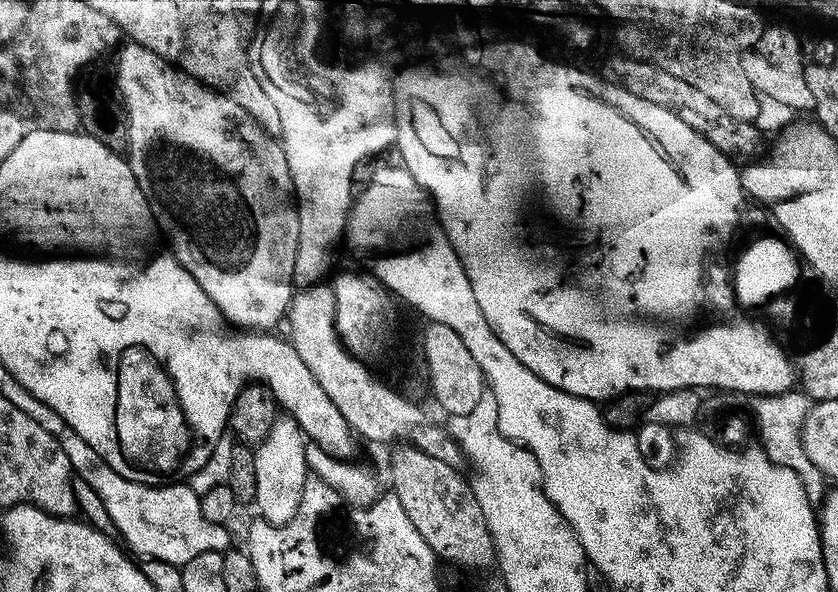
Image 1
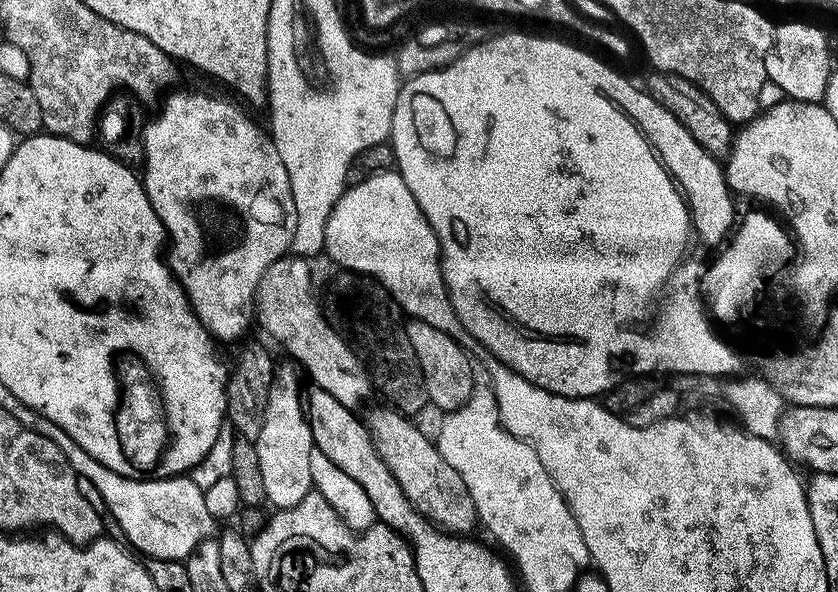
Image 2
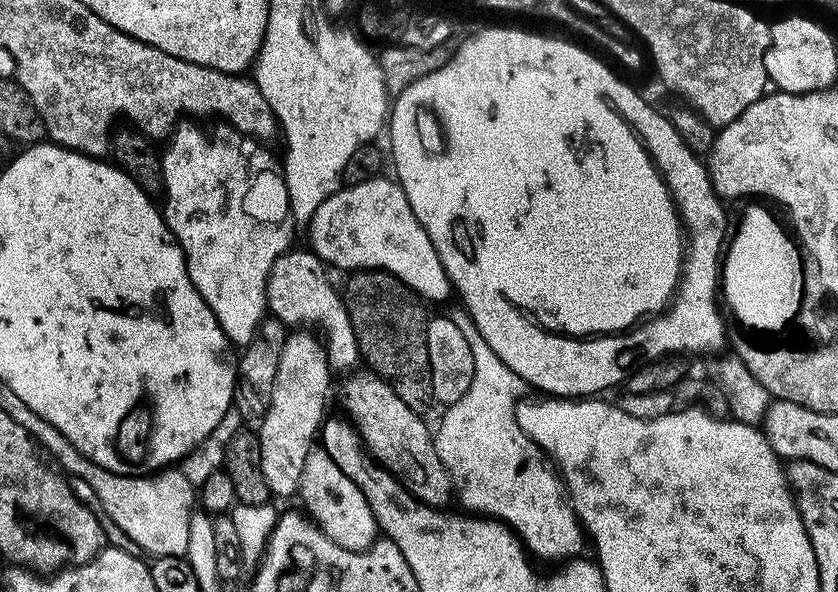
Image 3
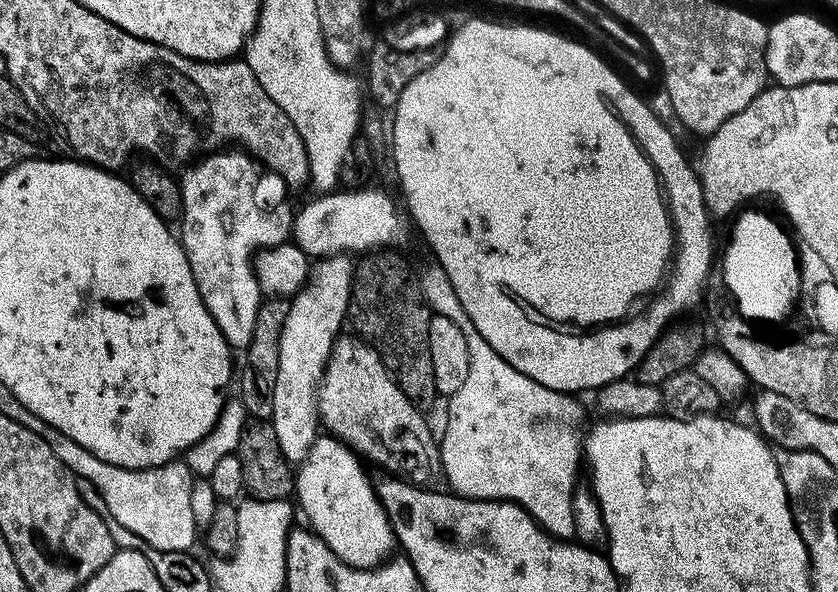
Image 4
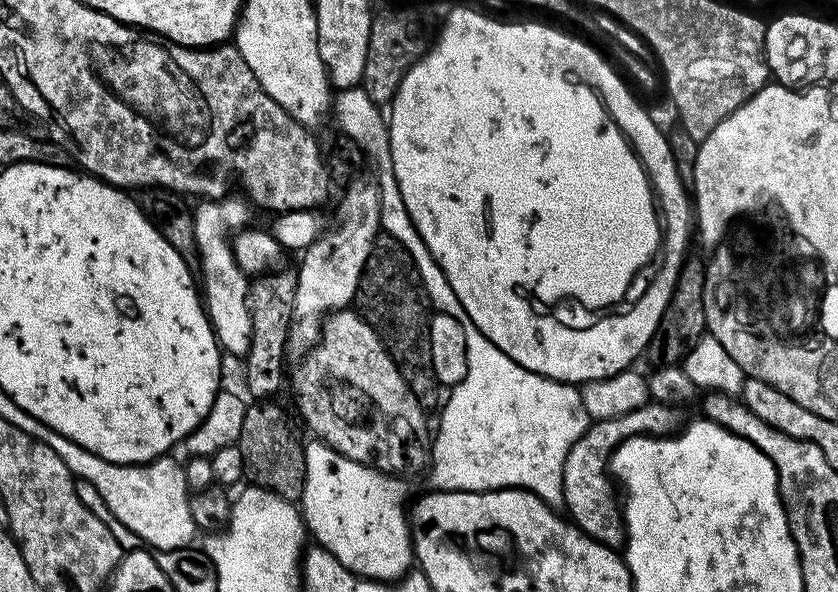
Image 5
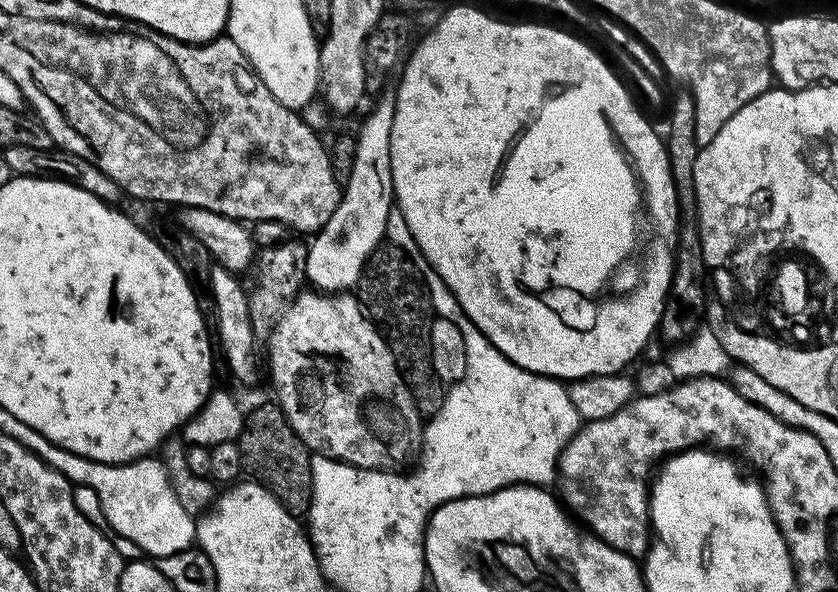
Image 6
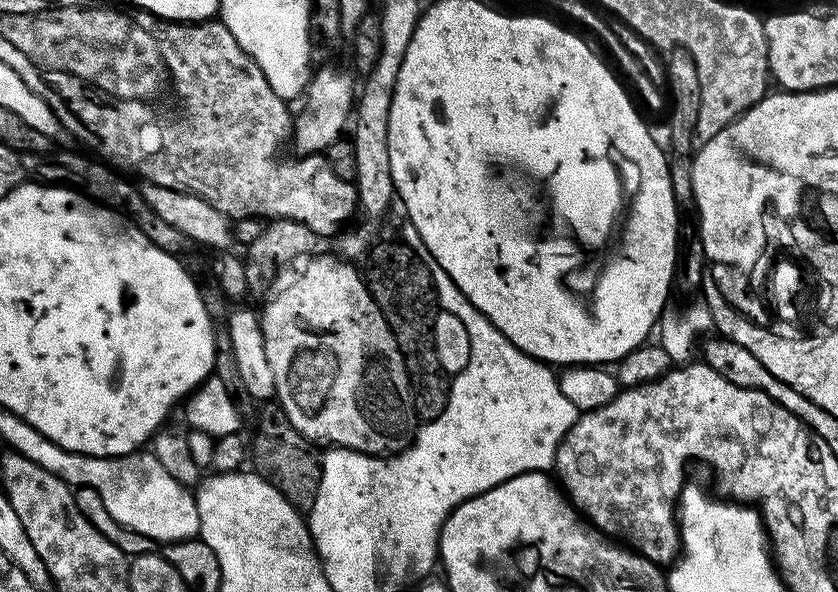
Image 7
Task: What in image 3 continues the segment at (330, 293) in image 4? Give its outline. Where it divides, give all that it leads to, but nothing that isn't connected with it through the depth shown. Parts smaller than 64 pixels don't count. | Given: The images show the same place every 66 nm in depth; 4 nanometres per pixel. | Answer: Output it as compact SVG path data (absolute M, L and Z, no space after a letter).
M293 331L282 346L269 409L258 429L260 468L273 497L297 495L306 458L317 443L318 433L326 419L324 399L328 396L328 383L333 373L323 343L308 332L311 331Z

